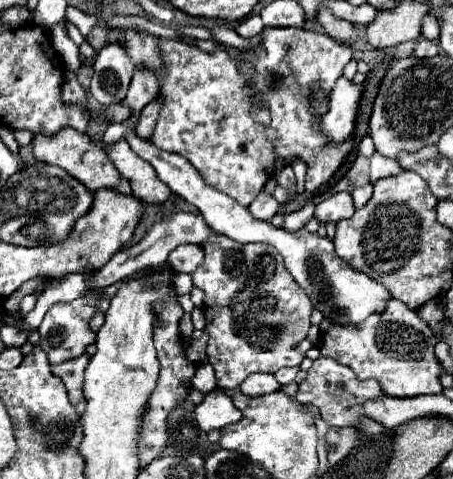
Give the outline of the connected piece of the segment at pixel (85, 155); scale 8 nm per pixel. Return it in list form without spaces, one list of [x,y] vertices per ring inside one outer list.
[[[62,128],[54,136],[42,136],[42,134],[34,136],[32,148],[34,148],[34,156],[38,160],[64,168],[70,176],[82,180],[82,184],[86,184],[86,188],[90,188],[92,192],[96,192],[100,188],[118,188],[118,182],[120,182],[118,170],[114,168],[114,164],[106,156],[106,152],[90,140],[92,138],[86,132],[78,132],[74,128]]]

